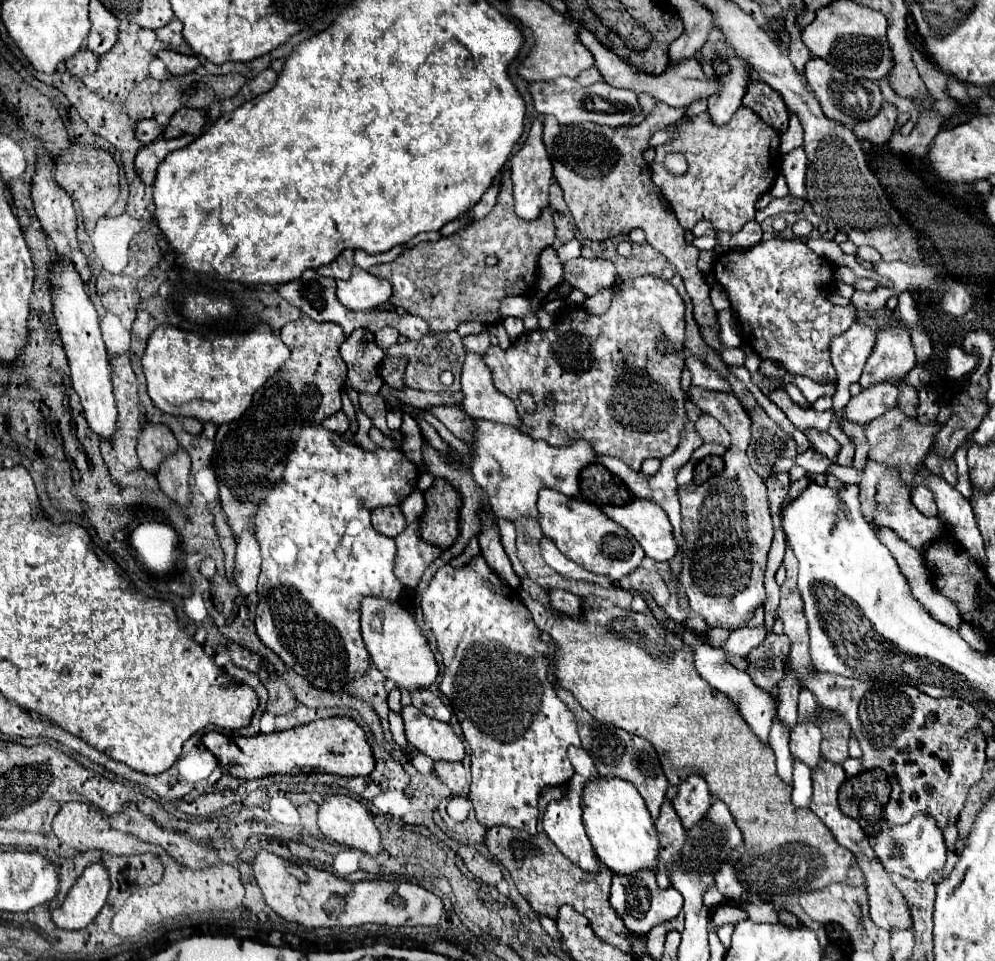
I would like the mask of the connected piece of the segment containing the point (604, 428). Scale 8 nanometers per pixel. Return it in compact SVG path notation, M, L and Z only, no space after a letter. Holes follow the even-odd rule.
M646 275L646 277L632 279L632 281L624 281L622 283L622 291L620 293L614 293L612 305L610 305L610 309L604 315L590 315L582 307L564 307L550 329L526 331L516 341L512 341L512 345L506 351L502 351L498 345L496 347L488 347L488 351L484 355L484 363L488 365L488 369L492 373L494 387L500 393L504 393L508 399L512 399L516 403L516 411L518 411L518 415L522 419L522 429L524 429L526 435L530 435L532 439L544 439L546 443L556 445L556 447L570 445L576 439L584 439L584 441L588 441L592 445L592 449L596 453L618 457L630 469L638 471L644 459L648 459L648 457L664 459L670 453L674 453L674 449L680 443L680 435L682 435L682 431L684 431L684 427L688 423L688 415L686 415L686 409L684 409L684 393L680 389L680 373L682 373L682 367L684 367L682 357L680 357L680 351L684 347L682 343L684 343L684 301L682 301L682 297L678 295L678 291L670 283L664 283L662 279L656 279L656 277ZM544 391L552 391L554 393L554 399L556 399L556 405L554 407L544 405L544 401L542 401ZM520 393L530 393L532 395L534 403L536 403L534 413L528 413L524 409L524 405L520 403Z

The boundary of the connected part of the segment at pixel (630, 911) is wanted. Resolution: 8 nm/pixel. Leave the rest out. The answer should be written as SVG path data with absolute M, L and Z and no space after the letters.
M640 871L634 877L614 875L612 887L610 887L610 905L616 911L616 915L620 915L620 919L624 921L630 933L646 935L650 933L652 927L678 917L678 913L682 911L682 895L672 887L662 891L656 885L656 877L652 871Z

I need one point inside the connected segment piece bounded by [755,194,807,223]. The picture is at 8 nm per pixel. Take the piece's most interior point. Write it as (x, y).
(789, 203)

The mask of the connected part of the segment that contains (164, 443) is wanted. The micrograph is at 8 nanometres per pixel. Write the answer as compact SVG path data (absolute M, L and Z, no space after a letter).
M146 425L140 431L138 439L138 459L142 469L150 471L152 475L158 471L160 463L178 451L178 441L164 425Z

